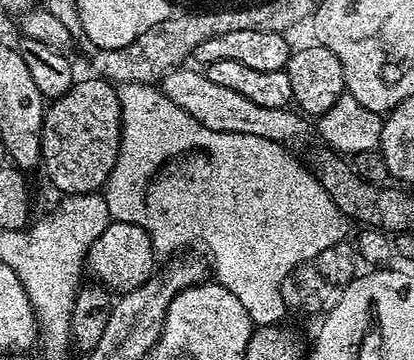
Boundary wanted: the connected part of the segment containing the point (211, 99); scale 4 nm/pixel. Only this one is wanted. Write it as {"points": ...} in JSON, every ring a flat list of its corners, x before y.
{"points":[[181,66,163,73,158,87,170,102,181,107,186,114,192,115,202,126,214,131,228,131,230,134,254,134,259,138,279,142,289,142,288,140,296,140,299,136,307,134,309,121,299,111,291,107,258,106,258,102,250,102,250,98,242,98,242,94,210,82,210,78,203,71,188,67]]}

